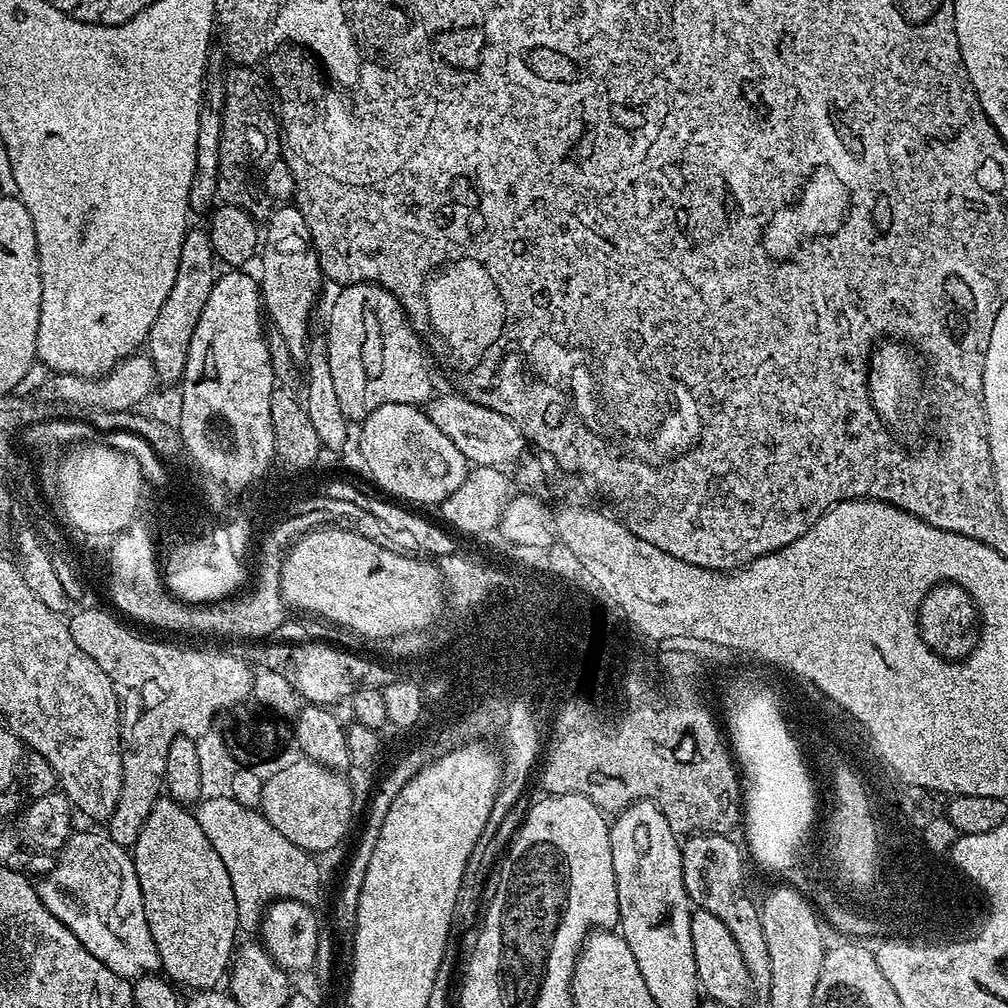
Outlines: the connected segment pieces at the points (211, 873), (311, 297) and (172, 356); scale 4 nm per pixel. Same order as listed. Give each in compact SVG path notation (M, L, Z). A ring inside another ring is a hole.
M161 798L154 802L146 826L142 826L142 834L138 834L131 854L144 899L146 922L158 950L163 975L181 989L217 987L225 979L232 963L238 944L236 927L240 924L242 910L234 902L230 874L226 874L222 858L218 858L214 846L210 846L210 838L202 834L202 826L198 826L195 815L185 805L171 798Z
M294 206L273 207L266 227L262 232L262 247L258 252L258 283L262 308L267 319L273 320L275 330L282 334L294 360L300 362L308 355L308 323L312 320L316 295L320 292L320 280L322 281L320 259L316 257L316 247L312 244L306 218L302 218L302 214Z
M189 227L182 242L182 254L178 262L178 278L174 278L174 286L170 286L170 294L166 294L166 302L162 302L162 310L158 310L158 318L154 318L154 326L150 326L146 341L146 354L152 359L152 365L156 371L156 379L162 385L179 385L184 379L184 367L188 361L190 350L190 338L194 338L194 330L198 326L198 318L202 318L202 310L210 298L210 290L216 283L217 273L212 272L212 267L217 267L218 261L212 250L212 243L207 231L203 227Z

